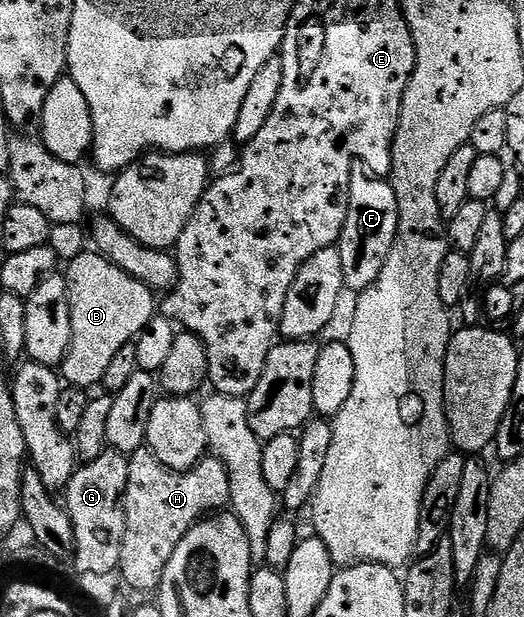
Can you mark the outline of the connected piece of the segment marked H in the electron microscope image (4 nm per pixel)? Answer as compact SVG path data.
M144 446L129 456L129 482L127 493L123 499L125 506L125 538L121 546L121 558L117 569L118 575L123 575L123 580L131 588L139 592L151 592L163 583L165 566L169 566L169 558L173 558L173 550L189 534L194 524L198 524L201 518L206 518L220 510L226 509L230 501L230 478L225 462L214 454L208 454L187 472L174 472L166 468L150 448Z

